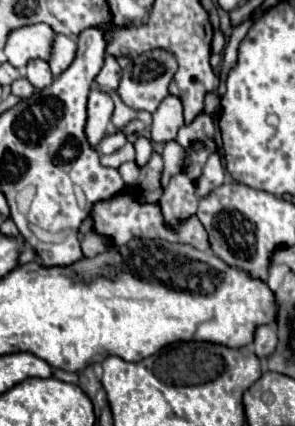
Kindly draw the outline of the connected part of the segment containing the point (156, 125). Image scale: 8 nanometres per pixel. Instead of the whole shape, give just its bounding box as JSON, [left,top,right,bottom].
[152,96,184,142]

